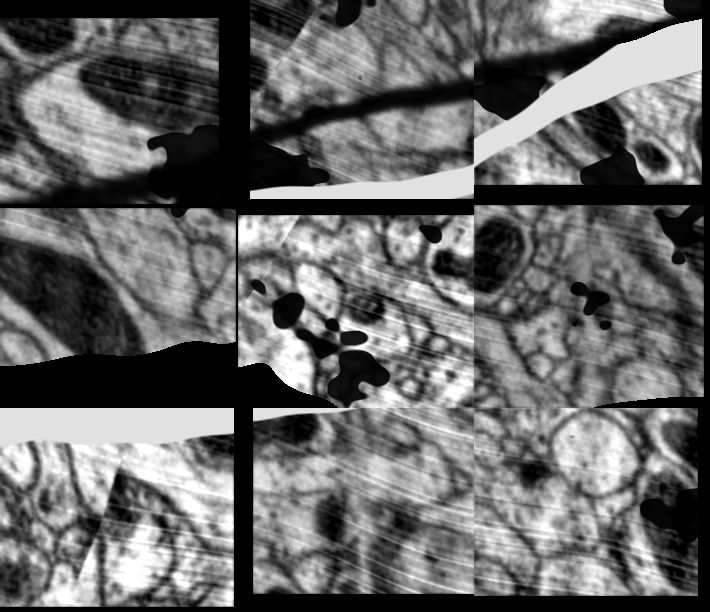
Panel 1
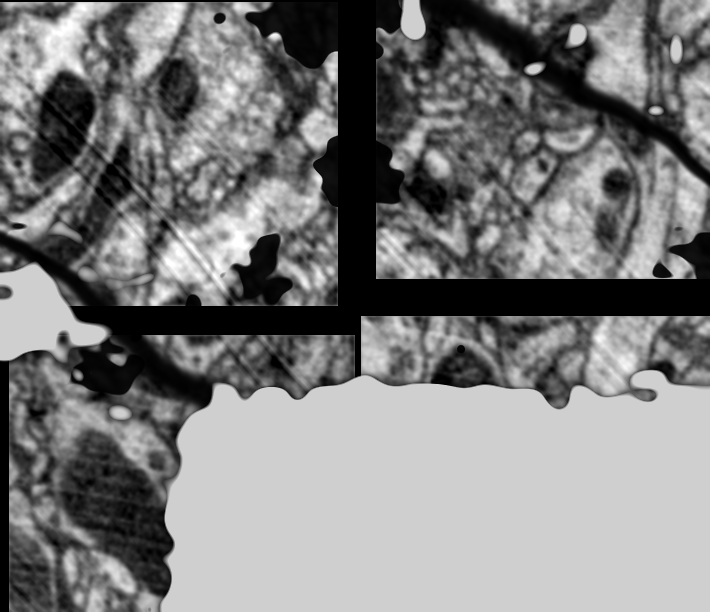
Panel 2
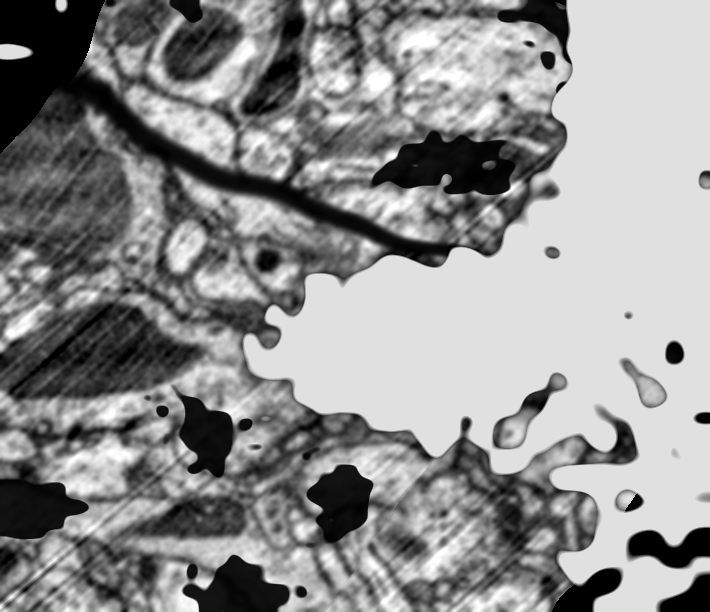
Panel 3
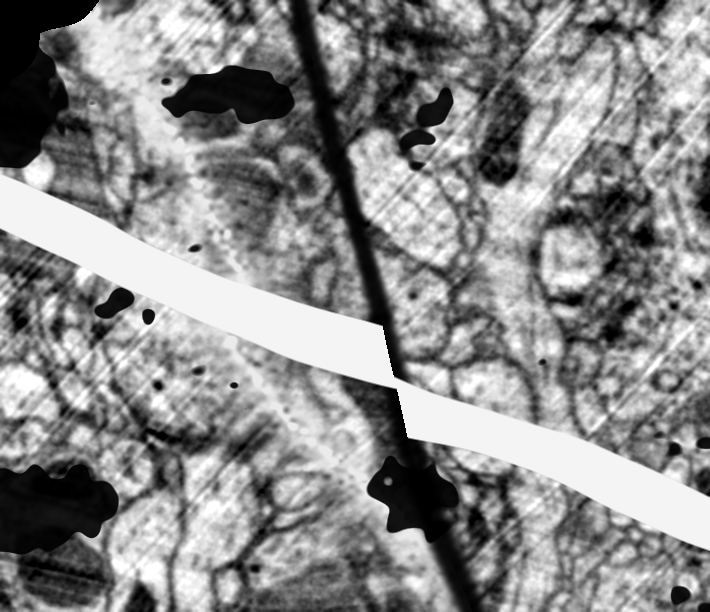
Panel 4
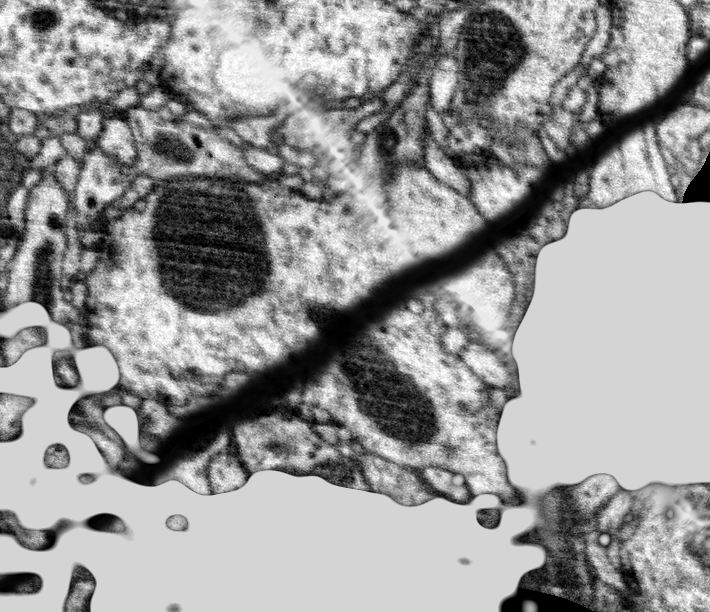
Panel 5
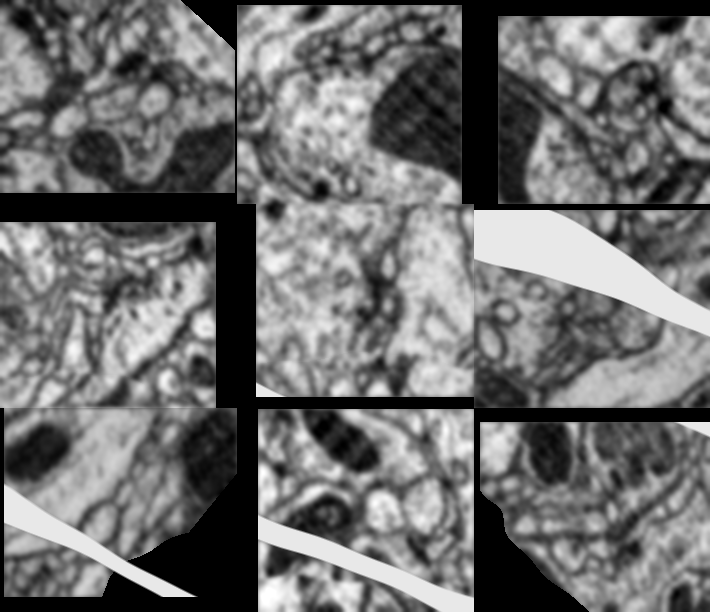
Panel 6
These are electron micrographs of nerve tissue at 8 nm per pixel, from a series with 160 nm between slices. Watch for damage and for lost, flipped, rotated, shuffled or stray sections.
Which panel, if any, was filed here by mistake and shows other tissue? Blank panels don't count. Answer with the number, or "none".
1

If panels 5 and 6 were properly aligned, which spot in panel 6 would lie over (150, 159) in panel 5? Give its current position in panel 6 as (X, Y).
(452, 23)

